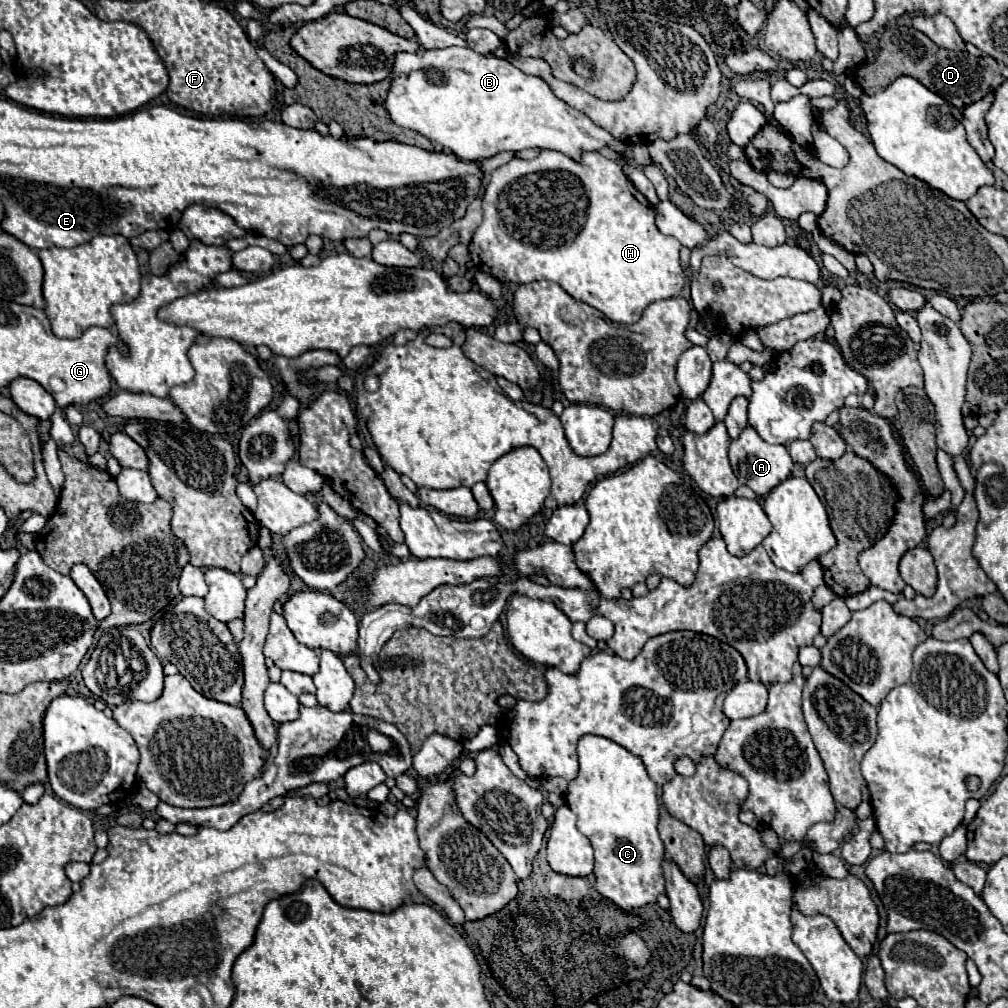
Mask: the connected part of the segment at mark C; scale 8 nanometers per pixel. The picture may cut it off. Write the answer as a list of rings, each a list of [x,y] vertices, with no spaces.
[[[592,734],[582,736],[578,742],[578,758],[580,758],[580,772],[568,784],[566,804],[578,816],[578,830],[590,840],[594,848],[596,890],[624,910],[656,902],[658,896],[666,894],[666,882],[662,874],[664,844],[658,834],[658,820],[660,820],[658,786],[650,780],[642,760],[636,754],[628,752],[626,748],[608,738]]]

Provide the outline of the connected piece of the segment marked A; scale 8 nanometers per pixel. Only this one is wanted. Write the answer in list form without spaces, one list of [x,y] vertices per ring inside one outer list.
[[[748,426],[736,440],[730,442],[728,456],[730,456],[732,470],[736,478],[740,480],[740,484],[752,488],[758,496],[766,496],[774,486],[784,482],[792,474],[792,466],[794,466],[786,446],[772,446],[764,442],[752,426]]]

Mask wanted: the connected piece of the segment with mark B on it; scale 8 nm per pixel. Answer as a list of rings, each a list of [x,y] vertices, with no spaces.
[[[458,46],[436,52],[420,48],[414,54],[396,54],[394,78],[388,92],[386,108],[390,112],[390,118],[398,126],[420,132],[434,144],[446,146],[460,160],[468,162],[482,162],[486,158],[496,156],[498,152],[518,152],[526,148],[556,150],[580,162],[580,156],[584,152],[598,152],[604,146],[614,148],[618,154],[624,154],[624,150],[628,148],[626,142],[614,138],[610,132],[596,126],[584,112],[556,98],[542,78],[524,74],[504,58],[500,60],[494,56],[482,56],[470,48]]]

